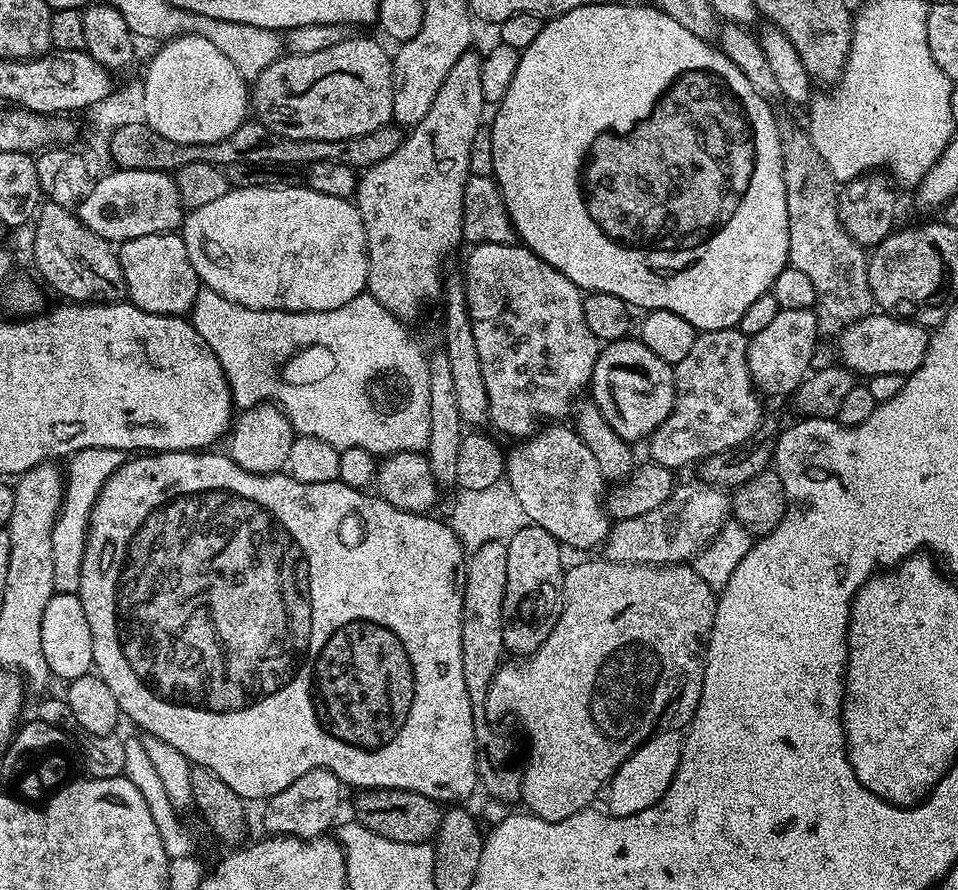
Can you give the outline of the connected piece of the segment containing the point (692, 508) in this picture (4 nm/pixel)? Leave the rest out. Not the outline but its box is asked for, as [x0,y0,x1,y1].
[602,483,730,564]

